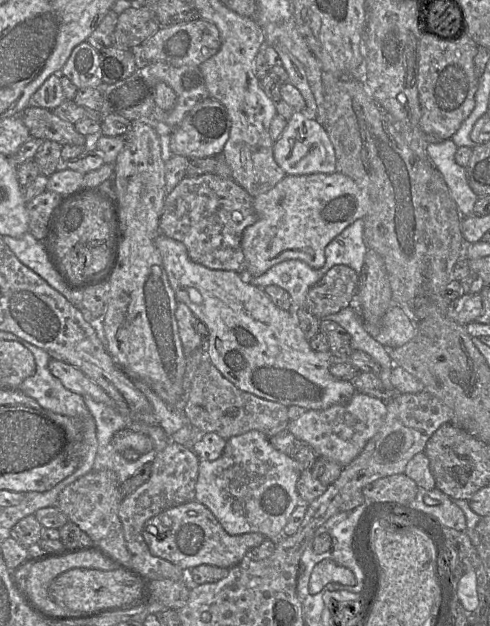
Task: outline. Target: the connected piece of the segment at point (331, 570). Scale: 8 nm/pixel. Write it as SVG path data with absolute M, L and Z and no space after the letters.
M324 559L315 565L309 581L309 592L315 595L329 583L353 586L356 584L354 573L331 559Z

